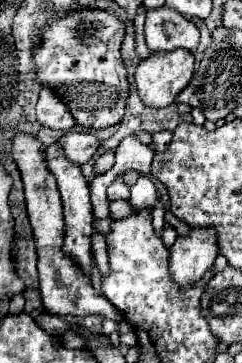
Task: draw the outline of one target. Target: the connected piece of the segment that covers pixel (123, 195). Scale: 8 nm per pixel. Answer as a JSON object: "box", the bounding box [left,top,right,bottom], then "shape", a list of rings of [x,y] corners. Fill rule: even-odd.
{"box":[108,174,130,200],"shape":[[[118,174],[116,180],[108,186],[108,196],[110,196],[110,198],[126,200],[126,198],[128,198],[128,192],[130,192],[130,186],[126,186],[126,182],[124,182],[124,174]]]}

